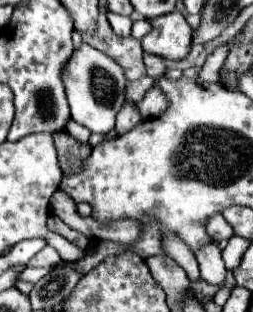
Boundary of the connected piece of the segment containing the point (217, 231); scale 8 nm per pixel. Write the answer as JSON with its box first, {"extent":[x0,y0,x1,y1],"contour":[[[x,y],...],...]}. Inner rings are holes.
{"extent":[206,214,234,242],"contour":[[[216,214],[216,216],[212,216],[212,218],[208,220],[206,232],[208,232],[208,236],[210,236],[212,240],[216,240],[216,242],[228,240],[228,238],[234,234],[234,232],[232,232],[232,226],[224,220],[222,214]]]}

